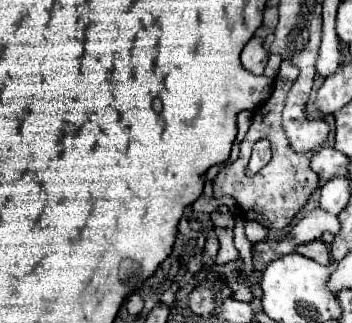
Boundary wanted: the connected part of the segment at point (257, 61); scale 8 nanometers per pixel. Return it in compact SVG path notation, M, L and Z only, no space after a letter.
M251 38L247 42L247 46L241 52L241 64L251 74L263 74L263 68L267 64L267 54L263 50L263 40L261 38Z

